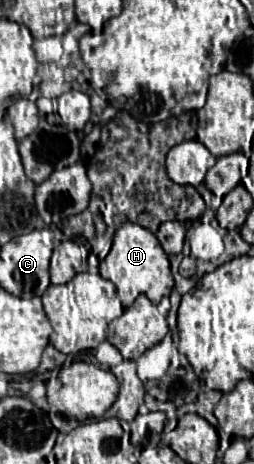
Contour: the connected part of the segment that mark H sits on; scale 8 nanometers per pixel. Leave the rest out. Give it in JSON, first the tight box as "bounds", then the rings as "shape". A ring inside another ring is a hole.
{"bounds":[100,223,174,307],"shape":[[[124,223],[114,233],[112,249],[106,255],[106,259],[100,263],[100,275],[116,285],[118,297],[124,307],[130,307],[140,293],[144,293],[154,305],[158,305],[160,299],[170,295],[174,287],[174,279],[170,273],[170,261],[164,249],[160,247],[156,235],[136,223]]]}

